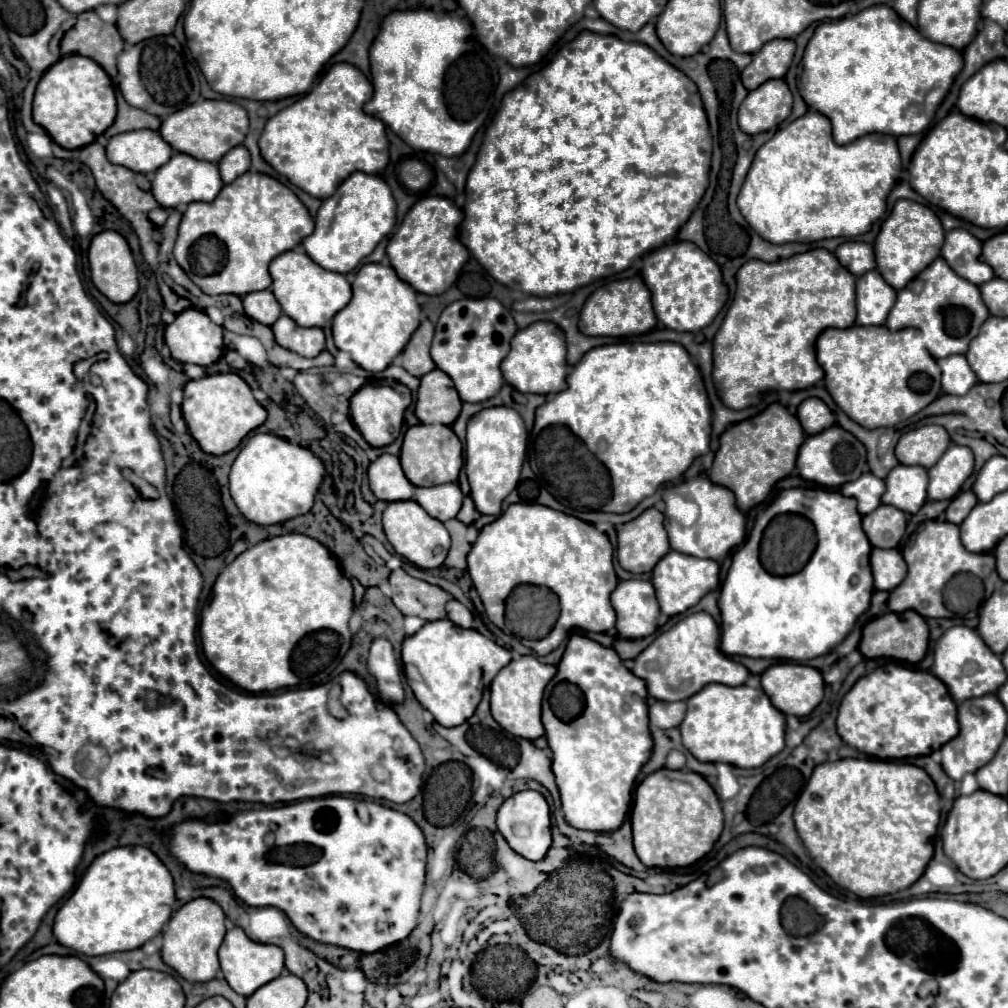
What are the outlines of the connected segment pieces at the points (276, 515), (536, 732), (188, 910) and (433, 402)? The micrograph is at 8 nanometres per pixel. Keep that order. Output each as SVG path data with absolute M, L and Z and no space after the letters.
M258 433L240 449L230 469L230 495L240 513L258 525L274 525L312 509L324 477L322 461L308 449L270 433Z
M534 655L516 657L504 669L500 669L500 673L494 677L490 685L490 711L492 717L500 723L500 727L528 741L542 737L544 735L541 721L542 695L544 695L544 687L554 675L556 675L556 667L540 663Z
M198 897L198 899L192 899L190 903L186 903L182 909L178 909L172 915L170 923L166 925L166 929L162 933L162 937L164 937L164 945L162 945L164 963L190 983L212 981L220 969L218 947L220 947L224 933L226 933L224 919L226 919L224 911L212 899Z
M434 369L420 379L416 401L416 417L420 423L452 425L460 415L460 407L462 401L452 385L452 379L444 371Z

